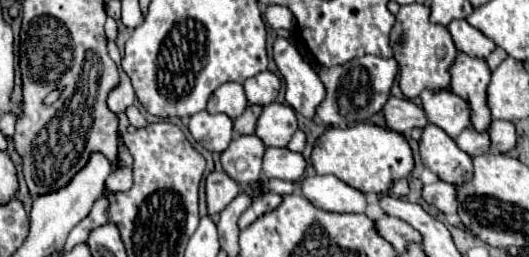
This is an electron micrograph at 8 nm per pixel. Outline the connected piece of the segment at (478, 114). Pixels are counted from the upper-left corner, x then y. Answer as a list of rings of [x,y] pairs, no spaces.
[[[458,51],[448,71],[450,71],[450,91],[468,101],[472,127],[476,131],[486,131],[488,123],[492,121],[484,99],[484,91],[490,79],[490,67],[486,59]]]

